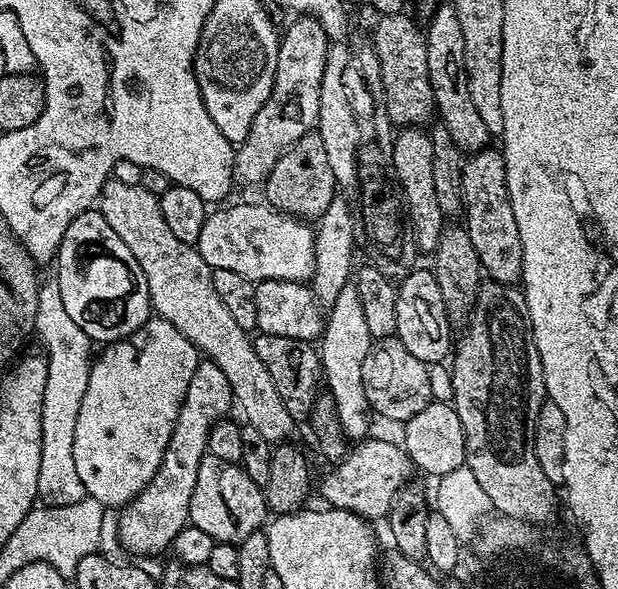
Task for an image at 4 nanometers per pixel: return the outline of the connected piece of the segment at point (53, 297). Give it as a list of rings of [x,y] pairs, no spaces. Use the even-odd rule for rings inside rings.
[[[54,279],[43,282],[38,291],[38,315],[36,316],[35,336],[40,336],[43,352],[47,354],[49,370],[47,372],[45,397],[41,403],[41,467],[38,472],[37,495],[44,505],[64,507],[76,503],[86,496],[82,487],[82,479],[78,479],[78,470],[74,468],[74,426],[78,423],[78,411],[82,411],[82,395],[86,395],[86,387],[90,383],[90,371],[94,360],[94,343],[70,319],[66,307],[62,304],[62,295],[58,283]]]

